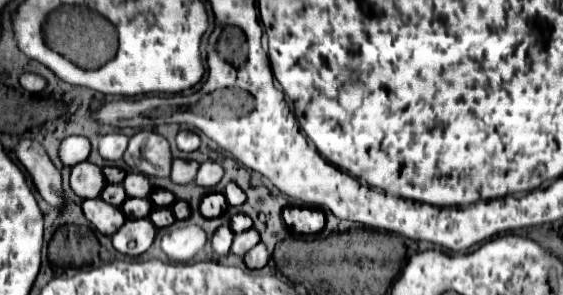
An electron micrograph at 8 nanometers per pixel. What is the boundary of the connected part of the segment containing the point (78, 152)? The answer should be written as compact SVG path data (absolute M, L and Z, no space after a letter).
M67 137L59 145L59 159L67 167L75 167L77 163L85 161L89 157L91 145L85 137Z

